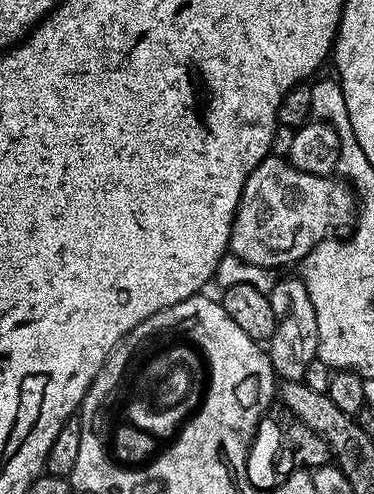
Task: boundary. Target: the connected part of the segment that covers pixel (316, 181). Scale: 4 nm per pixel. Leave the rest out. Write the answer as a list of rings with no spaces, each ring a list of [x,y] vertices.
[[[269,154],[250,173],[246,185],[242,189],[240,204],[232,222],[231,254],[237,255],[250,265],[258,265],[269,269],[284,267],[287,263],[299,264],[319,243],[329,238],[331,227],[344,227],[353,222],[354,212],[358,207],[358,199],[353,188],[343,178],[332,175],[311,175],[302,173],[292,166],[287,158]]]

